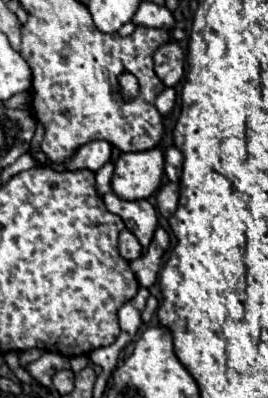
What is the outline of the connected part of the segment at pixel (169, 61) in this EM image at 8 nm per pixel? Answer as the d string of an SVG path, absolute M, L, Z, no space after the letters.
M178 42L162 44L154 54L154 70L164 86L176 86L184 74L184 52Z

